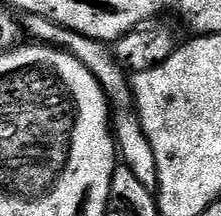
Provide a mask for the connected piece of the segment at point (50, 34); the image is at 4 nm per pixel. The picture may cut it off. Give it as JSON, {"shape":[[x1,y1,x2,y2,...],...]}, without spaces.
{"shape":[[24,16,21,27,24,34,26,31,30,36,28,37,30,40,64,50,65,53,79,59,95,75,96,81,100,83,101,89,106,93,110,108,113,110,111,128,122,164,131,168,131,171,138,176,139,183,142,183,143,187,156,192,160,188,161,180,158,175,158,165,155,163,154,148,151,147,150,140,147,139,141,122,134,111,135,102,130,78,110,46,102,41,88,39,87,36,79,35,78,32,68,31,66,28,59,27,58,24,51,23,50,20,42,19,39,16]]}

